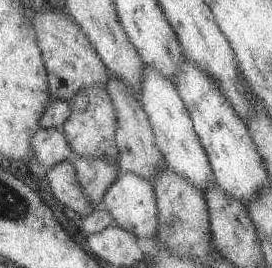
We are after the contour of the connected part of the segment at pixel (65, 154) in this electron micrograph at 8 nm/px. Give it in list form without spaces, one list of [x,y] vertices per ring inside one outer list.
[[[60,128],[37,129],[31,137],[31,148],[36,160],[45,169],[72,159],[73,156],[73,149],[65,140],[65,135]]]

